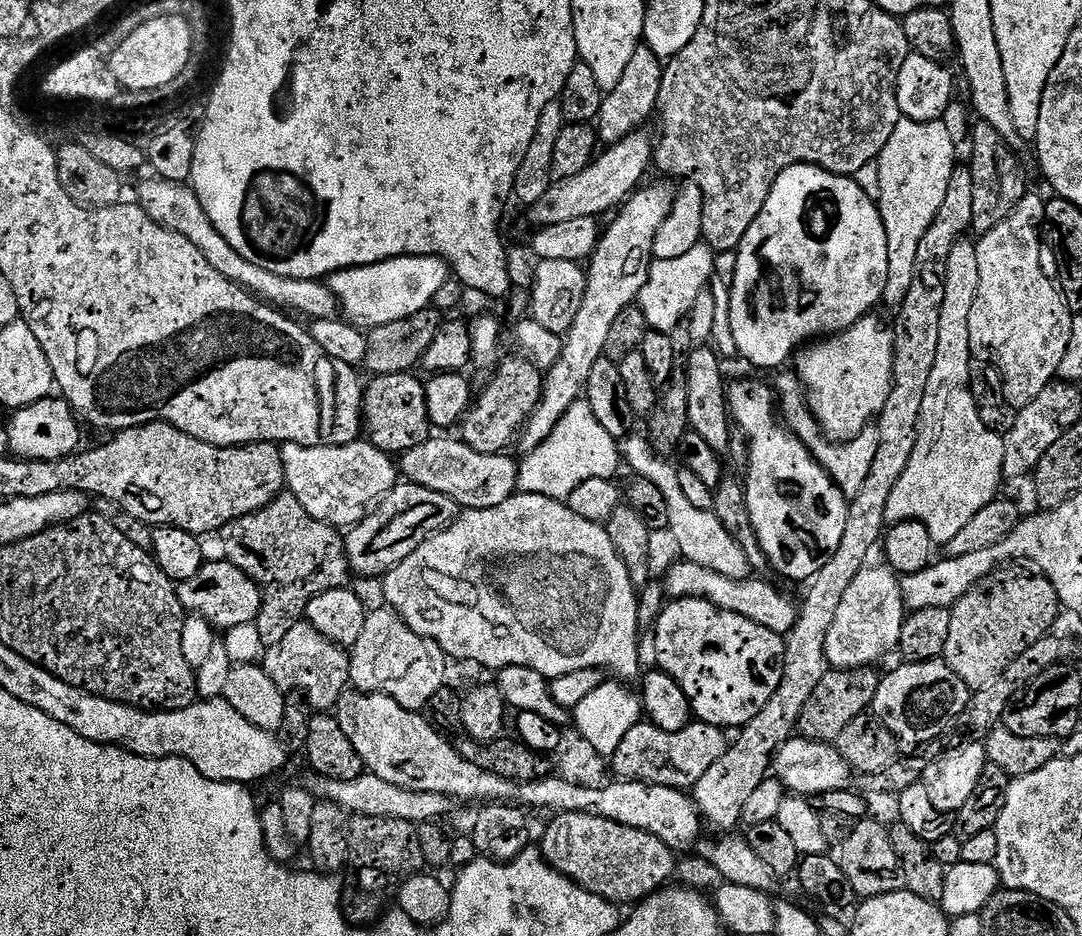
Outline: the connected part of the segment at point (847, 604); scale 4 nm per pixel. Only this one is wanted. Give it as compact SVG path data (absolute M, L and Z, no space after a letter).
M865 566L850 582L846 594L842 594L842 602L838 606L838 618L834 618L834 626L830 626L830 634L826 634L826 658L829 665L836 670L847 670L850 668L871 668L879 665L883 656L895 653L900 647L900 635L906 615L904 595L900 589L901 577L887 566L872 568Z

